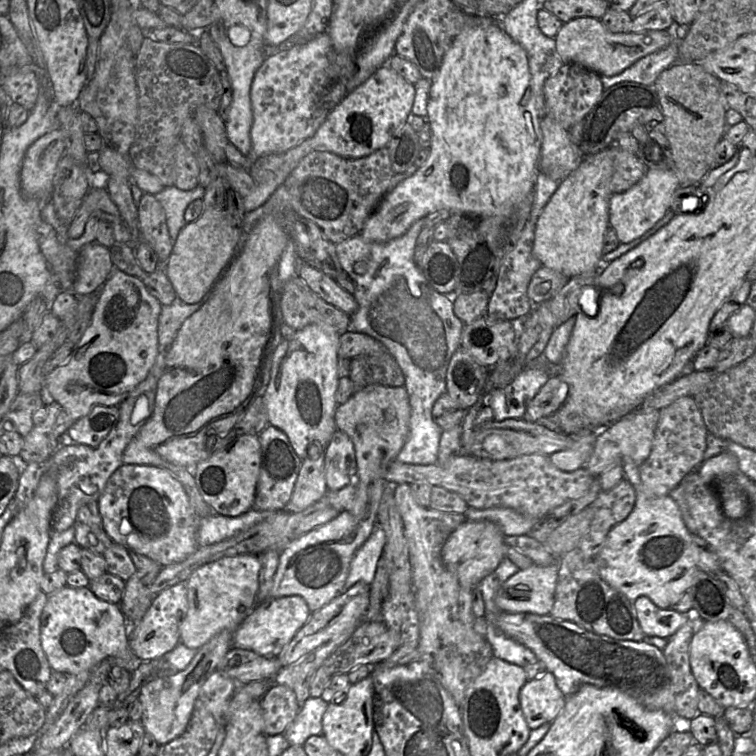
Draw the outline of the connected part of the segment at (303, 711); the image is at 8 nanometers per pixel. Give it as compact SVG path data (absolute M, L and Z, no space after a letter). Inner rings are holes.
M309 696L305 700L296 717L283 733L290 745L303 747L310 736L322 735L322 717L327 706L328 703L321 697Z

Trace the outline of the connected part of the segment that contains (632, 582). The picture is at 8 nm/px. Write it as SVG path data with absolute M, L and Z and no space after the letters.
M624 458L622 466L624 478L635 490L636 502L629 516L609 531L601 550L594 557L598 573L603 581L630 601L634 602L637 598L645 596L657 607L670 609L689 589L694 575L699 570L694 559L691 533L682 519L678 505L670 495L655 496L647 492L641 482L639 468L630 458Z

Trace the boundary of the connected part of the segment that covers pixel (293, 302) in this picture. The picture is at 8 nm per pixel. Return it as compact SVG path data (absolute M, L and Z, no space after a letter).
M300 277L284 284L281 311L284 322L295 331L310 324L330 325L340 335L349 329L350 315L324 301Z

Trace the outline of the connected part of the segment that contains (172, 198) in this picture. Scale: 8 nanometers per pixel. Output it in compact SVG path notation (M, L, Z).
M200 184L192 190L181 190L175 185L166 186L155 198L165 210L166 222L172 243L186 224L184 214L187 206L196 199L203 199L205 188Z

